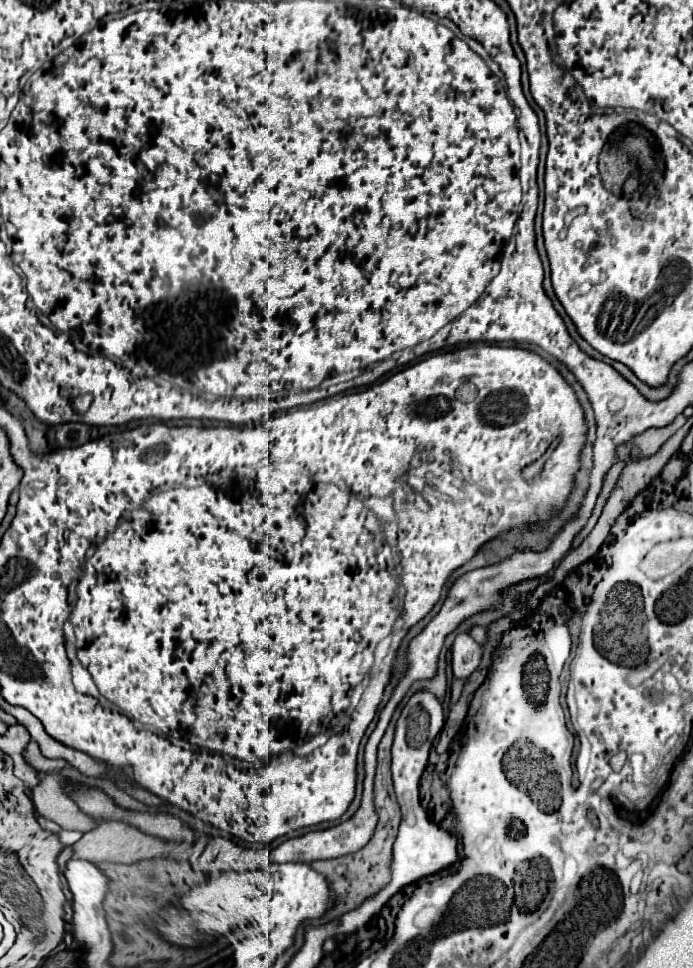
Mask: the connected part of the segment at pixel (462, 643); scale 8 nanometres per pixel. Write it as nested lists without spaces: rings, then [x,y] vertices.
[[[458,633],[450,651],[452,651],[454,677],[460,677],[460,679],[470,677],[470,673],[478,667],[480,657],[482,657],[480,645],[468,633]]]

